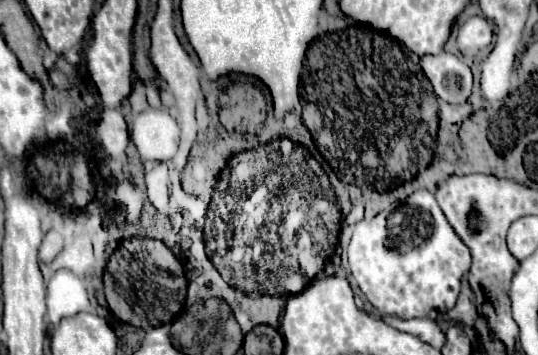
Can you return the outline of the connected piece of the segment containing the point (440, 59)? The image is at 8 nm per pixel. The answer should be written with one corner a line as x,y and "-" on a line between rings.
441,52
435,56
423,56
419,64
439,98
449,104
467,102
473,88
473,72
459,56

